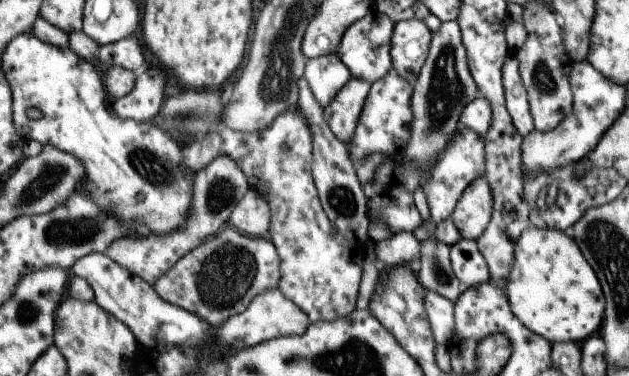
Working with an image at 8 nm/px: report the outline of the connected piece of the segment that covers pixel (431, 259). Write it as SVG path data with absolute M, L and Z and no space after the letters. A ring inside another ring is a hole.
M434 237L420 241L420 253L413 270L424 289L438 293L452 303L463 290L450 265L449 246Z

